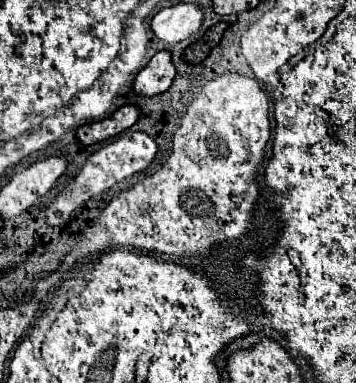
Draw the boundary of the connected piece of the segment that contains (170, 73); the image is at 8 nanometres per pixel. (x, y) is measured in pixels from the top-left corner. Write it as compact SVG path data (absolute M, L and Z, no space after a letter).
M158 51L150 59L150 63L136 75L132 91L142 97L152 97L152 95L168 91L174 77L176 77L176 69L170 61L170 53Z

